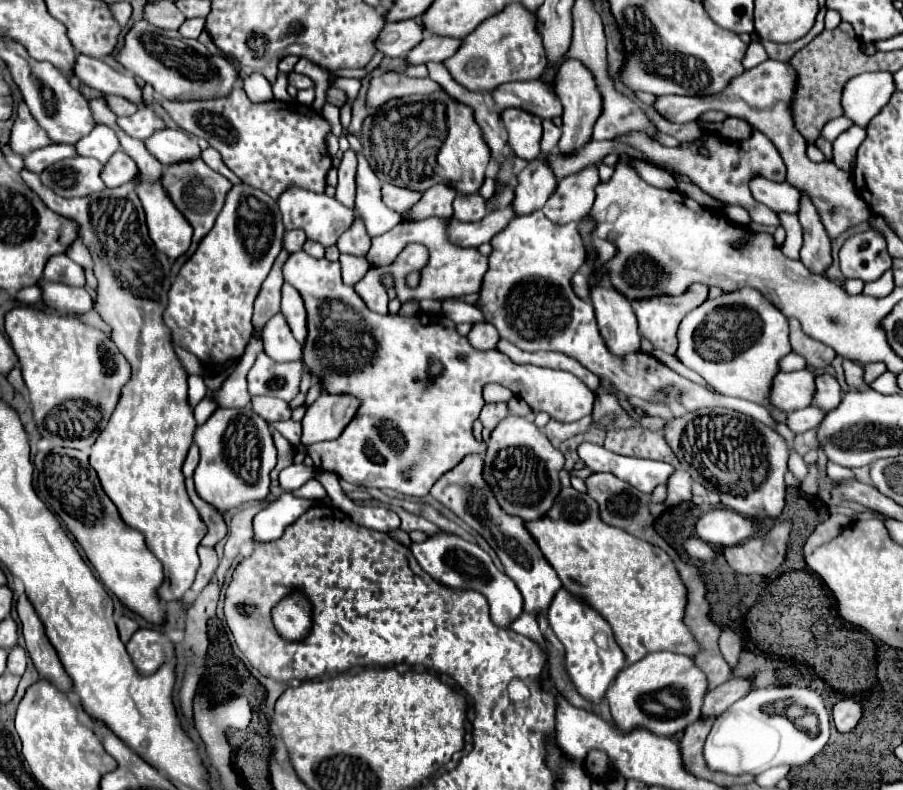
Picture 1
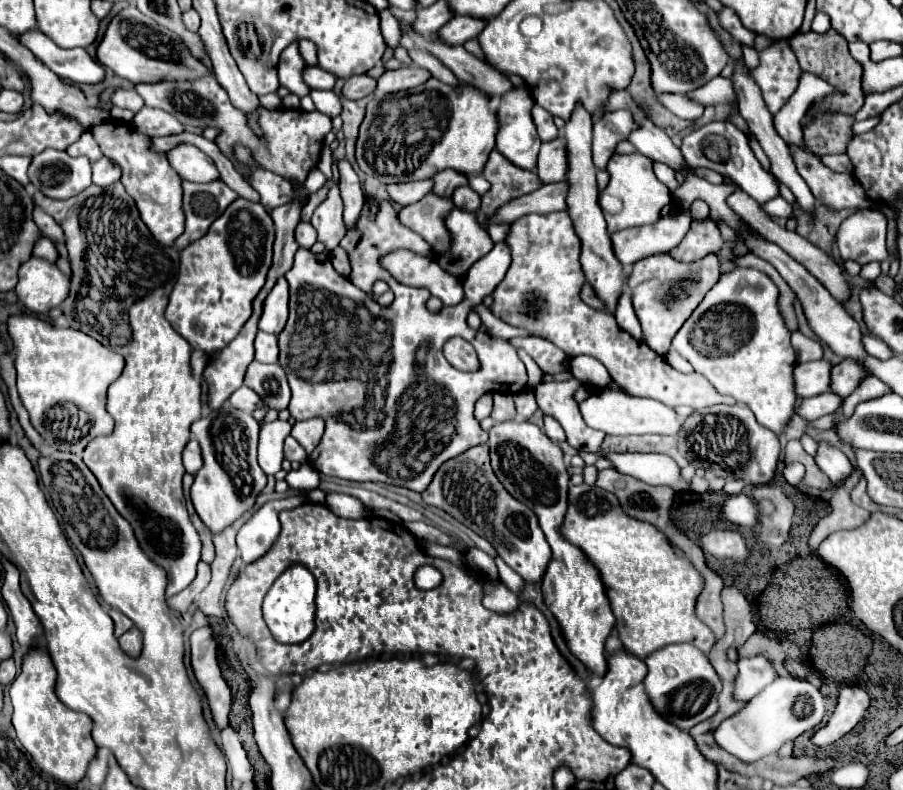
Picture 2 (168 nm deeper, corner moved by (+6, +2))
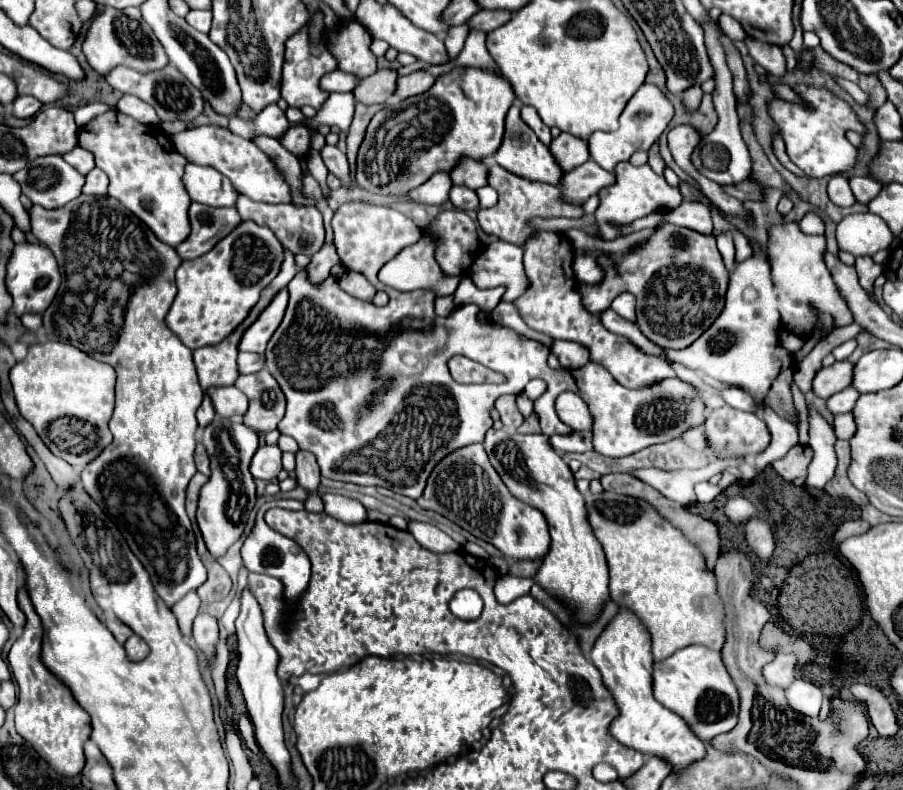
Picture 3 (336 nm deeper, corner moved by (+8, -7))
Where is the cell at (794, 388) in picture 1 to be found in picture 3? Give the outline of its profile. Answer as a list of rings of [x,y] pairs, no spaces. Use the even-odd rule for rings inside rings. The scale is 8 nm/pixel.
[[[834,362],[830,368],[822,368],[812,380],[812,392],[818,398],[828,398],[844,390],[852,382],[852,368],[850,362]]]

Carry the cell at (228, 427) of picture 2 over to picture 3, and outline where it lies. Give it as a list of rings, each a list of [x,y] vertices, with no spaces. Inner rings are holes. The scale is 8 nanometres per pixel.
[[[216,416],[202,430],[200,442],[204,444],[210,456],[212,474],[210,480],[200,490],[196,520],[204,536],[206,548],[214,558],[218,558],[242,536],[244,526],[248,522],[248,514],[256,504],[256,484],[252,474],[248,472],[248,464],[258,448],[258,436],[256,432],[252,432],[252,428],[240,422],[232,422]]]

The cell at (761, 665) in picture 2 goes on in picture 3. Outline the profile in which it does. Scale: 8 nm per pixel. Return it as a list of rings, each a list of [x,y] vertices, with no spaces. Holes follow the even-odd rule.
[[[776,654],[774,660],[762,668],[764,682],[770,686],[786,688],[794,680],[794,666],[796,658],[792,654]]]

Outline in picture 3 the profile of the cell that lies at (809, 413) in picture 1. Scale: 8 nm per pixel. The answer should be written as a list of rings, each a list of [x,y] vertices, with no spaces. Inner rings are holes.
[[[848,386],[848,388],[844,388],[842,392],[830,396],[830,398],[826,400],[826,408],[828,408],[834,416],[836,416],[836,414],[848,414],[848,412],[852,412],[858,396],[860,396],[860,394],[858,394],[852,386]]]

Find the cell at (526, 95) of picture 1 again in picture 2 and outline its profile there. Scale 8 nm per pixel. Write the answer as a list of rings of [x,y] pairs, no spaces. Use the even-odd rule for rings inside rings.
[[[400,21],[400,31],[402,31],[402,38],[400,40],[400,45],[405,49],[417,48],[422,49],[424,51],[428,51],[428,53],[432,53],[432,55],[436,55],[454,75],[456,75],[456,79],[458,81],[462,81],[462,83],[474,83],[474,87],[482,87],[482,91],[486,91],[490,97],[500,97],[502,93],[506,93],[506,91],[510,91],[512,89],[512,83],[500,73],[500,71],[496,71],[494,67],[490,67],[488,63],[482,63],[480,59],[476,59],[474,55],[470,55],[462,45],[448,45],[448,43],[444,43],[440,37],[438,37],[438,33],[430,33],[430,35],[420,35],[420,33],[416,33],[412,27],[410,27],[410,23],[408,21]]]

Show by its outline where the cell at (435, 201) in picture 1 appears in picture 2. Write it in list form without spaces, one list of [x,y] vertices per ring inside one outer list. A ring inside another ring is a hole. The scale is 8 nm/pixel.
[[[444,169],[438,175],[434,175],[434,189],[432,191],[438,195],[444,195],[444,197],[450,197],[452,191],[460,185],[468,185],[468,177],[454,171],[454,169]]]

